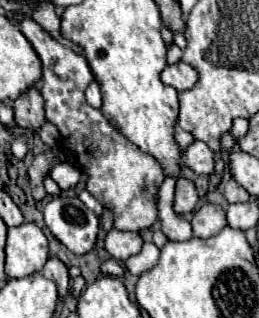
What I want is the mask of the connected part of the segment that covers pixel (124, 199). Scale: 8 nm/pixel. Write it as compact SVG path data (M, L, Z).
M24 17L16 21L18 29L34 45L42 61L42 87L40 93L46 101L46 119L58 127L61 145L70 151L76 163L88 173L86 189L98 197L98 201L114 211L114 227L120 231L140 233L148 229L158 215L154 195L164 181L160 163L130 143L120 131L116 131L102 115L102 111L90 107L84 99L86 87L94 81L94 75L82 55L60 45L48 31L44 31L34 19Z

